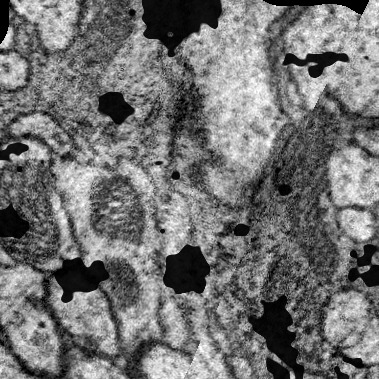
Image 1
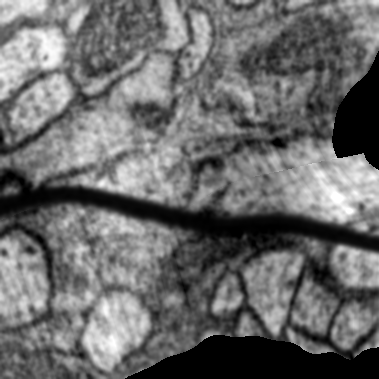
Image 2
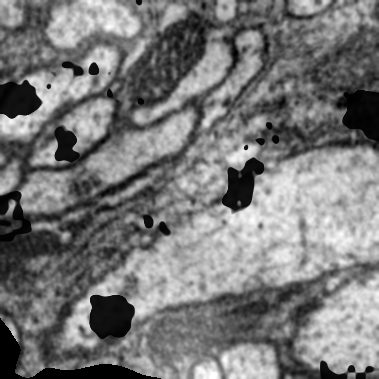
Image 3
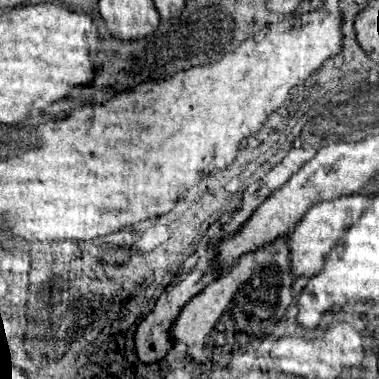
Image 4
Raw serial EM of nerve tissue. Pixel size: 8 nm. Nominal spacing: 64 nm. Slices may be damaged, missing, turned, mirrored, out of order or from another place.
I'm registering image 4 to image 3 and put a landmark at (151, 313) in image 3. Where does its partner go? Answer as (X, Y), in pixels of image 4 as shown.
(235, 61)

